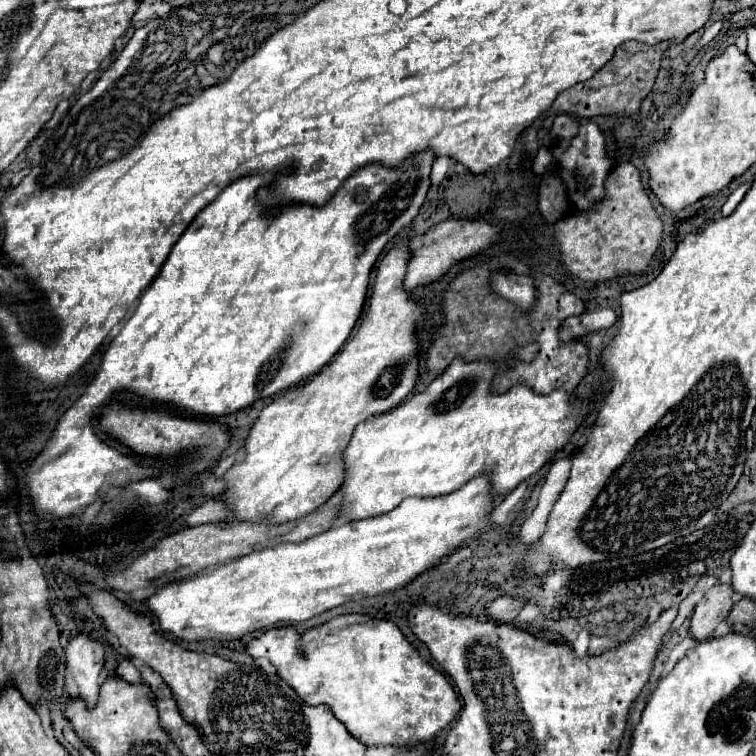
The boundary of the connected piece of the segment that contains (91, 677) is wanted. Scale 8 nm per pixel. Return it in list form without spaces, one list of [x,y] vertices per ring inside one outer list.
[[[78,635],[70,639],[66,659],[74,681],[78,683],[80,697],[86,699],[88,707],[92,707],[98,699],[98,679],[104,667],[104,643],[90,639],[88,635]]]

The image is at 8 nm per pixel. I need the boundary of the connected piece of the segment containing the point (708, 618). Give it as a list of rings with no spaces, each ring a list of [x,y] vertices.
[[[716,583],[706,589],[704,597],[698,601],[694,615],[690,619],[690,631],[696,641],[704,641],[712,637],[714,629],[720,621],[724,621],[732,609],[732,585],[730,583]]]

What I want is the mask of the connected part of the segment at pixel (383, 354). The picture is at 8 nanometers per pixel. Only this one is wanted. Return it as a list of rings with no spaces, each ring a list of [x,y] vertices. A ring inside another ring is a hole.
[[[398,243],[384,255],[376,271],[376,285],[372,287],[372,297],[368,301],[366,315],[360,319],[360,325],[356,327],[352,339],[348,339],[342,351],[316,375],[294,385],[296,397],[292,399],[292,403],[286,403],[286,391],[284,391],[270,405],[262,409],[244,445],[246,459],[242,463],[234,463],[224,473],[228,489],[222,501],[236,511],[234,521],[284,523],[308,515],[310,511],[324,505],[338,491],[338,487],[346,477],[342,451],[348,447],[354,427],[372,415],[394,409],[414,389],[420,375],[418,371],[420,345],[416,337],[416,327],[424,319],[426,311],[404,289],[406,265],[410,257],[412,251],[408,243]],[[394,369],[398,369],[396,377],[392,375]]]

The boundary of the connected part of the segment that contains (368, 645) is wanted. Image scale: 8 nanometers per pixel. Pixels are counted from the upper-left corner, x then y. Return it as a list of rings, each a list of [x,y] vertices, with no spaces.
[[[340,615],[304,633],[298,633],[294,627],[276,627],[252,639],[244,649],[254,659],[266,657],[304,703],[328,705],[334,717],[346,725],[350,735],[368,747],[404,747],[434,739],[460,711],[460,701],[448,679],[420,657],[392,621],[372,619],[368,615]]]

